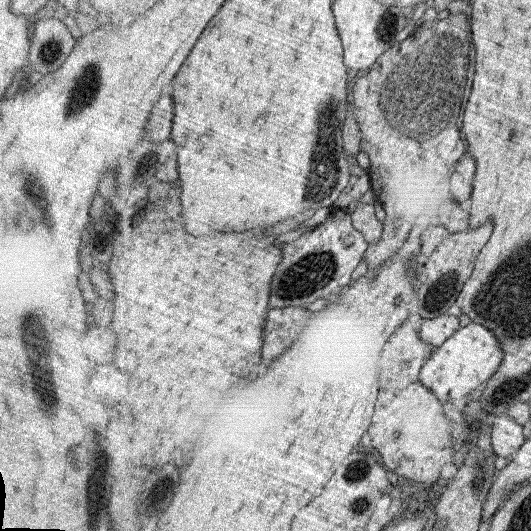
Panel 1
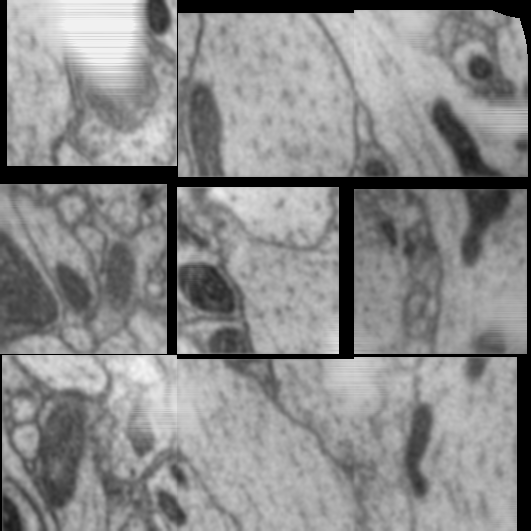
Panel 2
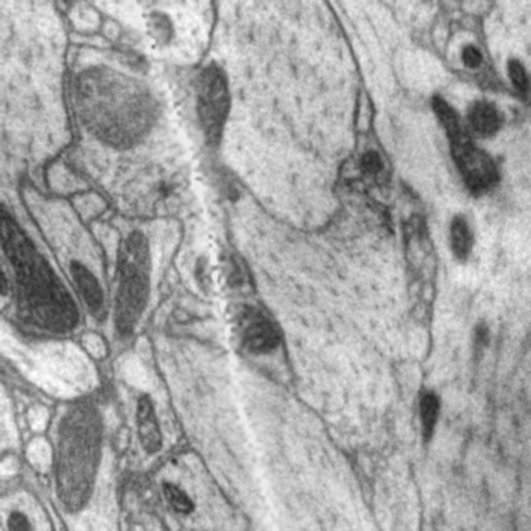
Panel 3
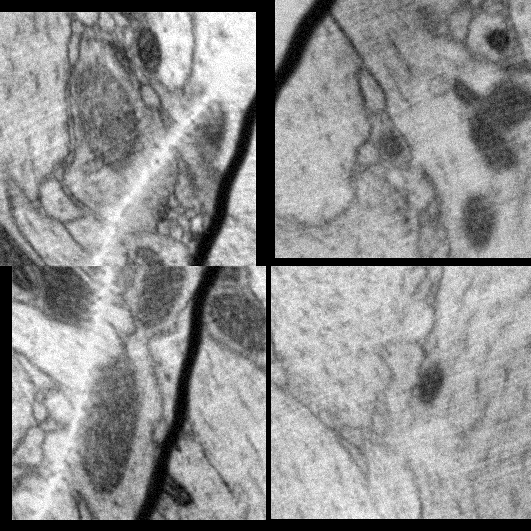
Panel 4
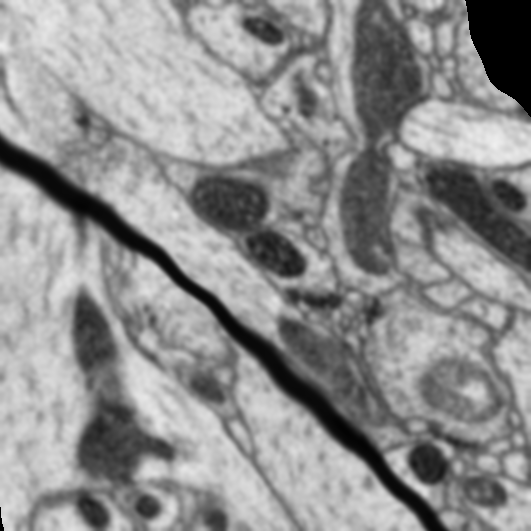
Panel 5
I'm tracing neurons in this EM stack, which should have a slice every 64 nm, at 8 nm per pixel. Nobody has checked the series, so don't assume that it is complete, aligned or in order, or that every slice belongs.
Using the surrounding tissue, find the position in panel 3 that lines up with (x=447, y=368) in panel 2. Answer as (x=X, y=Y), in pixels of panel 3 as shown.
(x=452, y=363)

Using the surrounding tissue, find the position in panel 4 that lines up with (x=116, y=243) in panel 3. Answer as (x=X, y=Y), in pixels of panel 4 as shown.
(x=120, y=253)

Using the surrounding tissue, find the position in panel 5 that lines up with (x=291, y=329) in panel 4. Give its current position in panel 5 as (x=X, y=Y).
(x=181, y=219)

